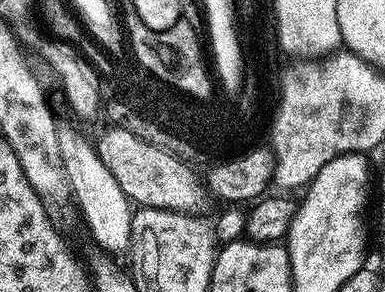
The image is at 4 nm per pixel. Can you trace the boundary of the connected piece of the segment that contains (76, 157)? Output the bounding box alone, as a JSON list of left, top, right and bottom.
[59,132,133,254]

